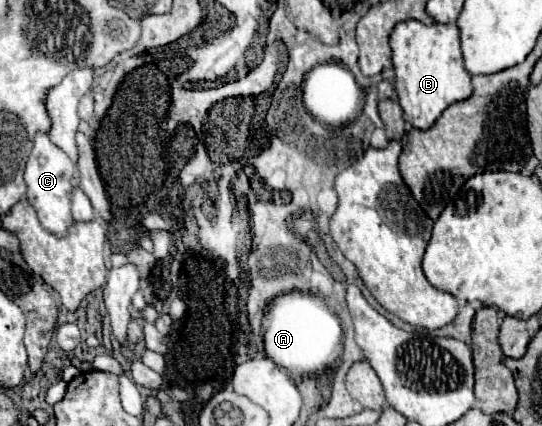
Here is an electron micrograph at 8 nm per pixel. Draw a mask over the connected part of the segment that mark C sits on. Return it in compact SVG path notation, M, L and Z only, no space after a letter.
M39 132L35 134L35 142L33 142L33 150L31 156L27 160L27 168L25 168L25 184L27 184L27 192L25 198L31 202L31 206L37 212L37 218L41 222L41 226L45 230L49 230L51 234L63 238L69 234L69 228L73 226L73 218L71 218L71 192L73 192L73 184L75 184L75 164L69 160L69 156L57 148L47 134Z

